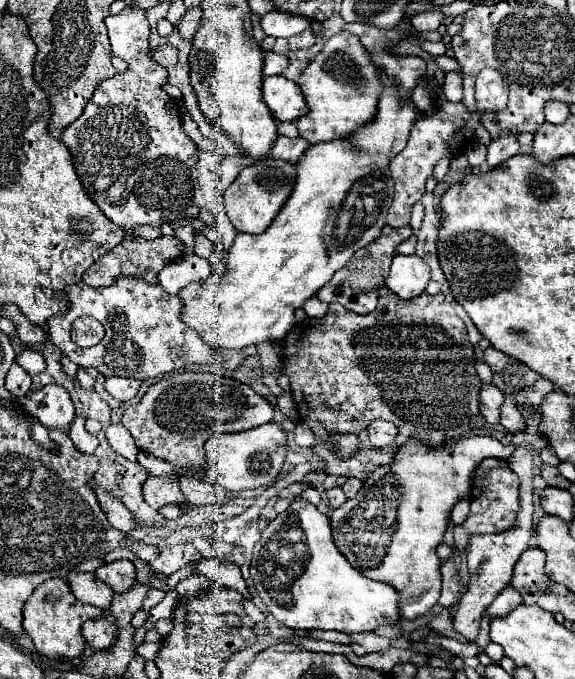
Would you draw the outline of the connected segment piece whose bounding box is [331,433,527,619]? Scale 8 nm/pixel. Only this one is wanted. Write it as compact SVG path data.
M517 433L513 439L515 439L513 443L505 445L495 437L481 435L481 437L459 439L453 445L441 445L441 447L433 447L423 441L409 439L401 447L397 447L395 457L389 465L377 467L363 481L363 487L359 489L359 493L353 499L347 499L339 509L333 511L331 529L333 529L333 541L337 549L365 577L381 583L389 583L397 589L401 597L401 617L415 619L419 615L425 615L437 603L441 593L441 571L439 571L441 561L437 557L437 547L443 543L443 533L447 531L451 511L461 499L469 499L477 465L487 457L509 459L513 451L523 441L527 441L527 435Z

